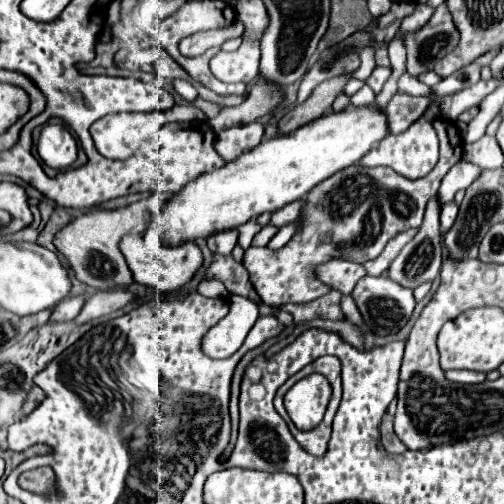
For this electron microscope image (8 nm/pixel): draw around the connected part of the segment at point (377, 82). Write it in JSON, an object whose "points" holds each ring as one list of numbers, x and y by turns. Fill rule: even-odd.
{"points":[[376,66,374,72,370,74,370,78,366,80,366,84,374,90,374,94,378,94,382,90,382,86,386,84,386,80,390,78,390,68,382,68,382,66]]}

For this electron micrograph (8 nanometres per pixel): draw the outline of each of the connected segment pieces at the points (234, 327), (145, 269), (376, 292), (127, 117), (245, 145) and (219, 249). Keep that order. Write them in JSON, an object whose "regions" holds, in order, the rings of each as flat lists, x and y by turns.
{"regions":[[[231,295,228,316,220,324,212,326,202,338,204,354,208,354,210,358,232,356,240,348,256,320,258,320,256,302,246,297]],[[144,234,124,236,120,242,120,250,126,256,134,281,152,287,160,293,180,290,184,284,188,284,194,278,194,274,200,270,204,262,202,252,194,242,180,244,176,248,164,248,160,240,146,240]],[[364,276,358,280,356,288,352,290,352,296,356,300,356,306,364,318,364,324,368,330,376,336,394,336,412,316,412,310,416,306,414,290,404,288,398,282,390,280,388,276]],[[174,106,164,112,148,112,148,114,108,114,106,118,98,120,98,128,90,128,90,134,94,138,96,148,102,152,102,156,110,160,126,160,132,156,140,146,150,142,154,131,172,122,184,123,193,120,204,121,205,115,196,106]],[[254,122,254,124,246,124,246,126,218,132,214,148,228,162,228,160,234,160,238,154,248,152,250,148,260,144,262,136,264,136,264,124]],[[220,232,220,236,208,238,208,248,212,254,230,256,236,244,238,244,238,232]]]}

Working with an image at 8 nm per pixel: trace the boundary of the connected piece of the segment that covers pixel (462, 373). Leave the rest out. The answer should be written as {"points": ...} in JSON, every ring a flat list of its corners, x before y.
{"points":[[448,370,446,378,458,384,480,384,486,380,486,374,474,372,474,370]]}

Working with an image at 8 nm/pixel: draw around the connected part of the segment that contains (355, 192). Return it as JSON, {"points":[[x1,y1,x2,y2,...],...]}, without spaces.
{"points":[[434,120,434,130,440,140,440,160,428,176,410,180,398,176,392,168,348,166,312,188,312,194,306,196,302,226,284,248,272,252,268,247,251,246,245,251,242,264,266,306,278,308,288,302,300,304,328,294,332,288,316,276,320,264,334,258,364,264,374,260,396,234,420,226,420,206,436,196,436,188,444,174,463,156,463,140,452,120]]}

